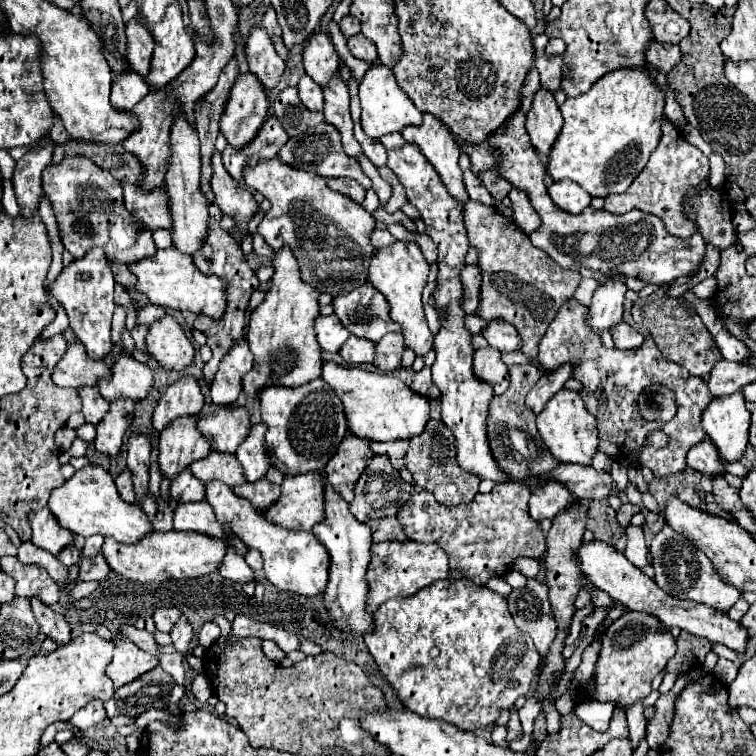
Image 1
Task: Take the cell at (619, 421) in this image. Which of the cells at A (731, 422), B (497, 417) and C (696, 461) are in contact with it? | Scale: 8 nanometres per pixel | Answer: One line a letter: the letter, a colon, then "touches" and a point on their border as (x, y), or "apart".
A: touches (701, 419)
B: touches (538, 366)
C: touches (692, 447)

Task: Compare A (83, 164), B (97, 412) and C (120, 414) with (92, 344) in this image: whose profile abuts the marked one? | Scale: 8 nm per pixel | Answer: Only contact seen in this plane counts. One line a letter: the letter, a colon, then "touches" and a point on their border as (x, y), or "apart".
A: touches (105, 257)
B: apart
C: apart

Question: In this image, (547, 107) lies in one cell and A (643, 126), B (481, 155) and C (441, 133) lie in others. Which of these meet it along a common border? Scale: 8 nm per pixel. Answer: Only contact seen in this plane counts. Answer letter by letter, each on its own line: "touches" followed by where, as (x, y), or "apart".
A: touches (558, 133)
B: touches (530, 137)
C: apart

